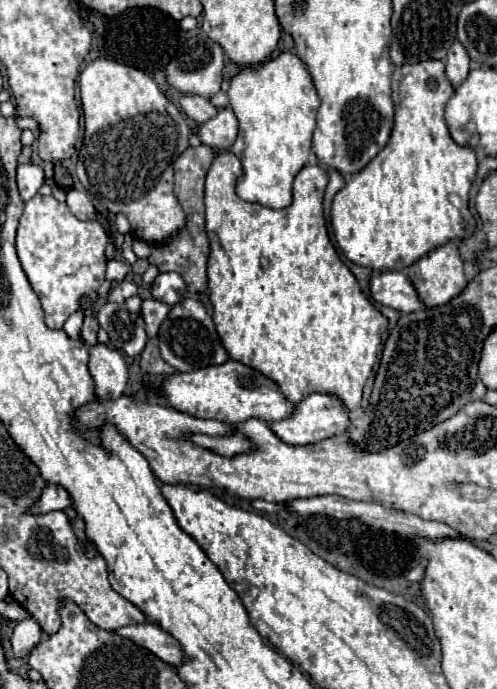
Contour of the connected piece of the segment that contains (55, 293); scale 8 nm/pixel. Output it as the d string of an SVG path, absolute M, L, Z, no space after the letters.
M35 196L25 204L23 216L19 218L19 228L17 228L17 256L21 260L21 266L31 282L31 288L41 300L43 312L45 312L45 324L49 328L63 328L65 320L79 310L79 298L89 294L95 300L95 292L99 284L105 280L105 246L109 238L103 230L103 226L93 220L93 222L81 222L77 220L67 204L57 202L53 196Z

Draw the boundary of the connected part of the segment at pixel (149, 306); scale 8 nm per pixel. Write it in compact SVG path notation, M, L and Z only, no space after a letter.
M143 300L143 308L141 308L141 312L143 312L143 320L145 320L145 324L147 324L147 336L149 338L157 338L157 330L159 330L159 326L165 322L165 318L167 318L167 314L169 314L169 306L167 304L161 304L161 302L157 302L157 300Z

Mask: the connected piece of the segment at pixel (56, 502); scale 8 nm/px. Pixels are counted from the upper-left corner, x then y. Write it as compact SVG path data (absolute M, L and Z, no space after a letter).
M45 486L39 500L33 506L29 506L27 512L33 516L41 516L53 510L63 510L69 504L71 504L71 498L67 498L65 490L59 490L59 486Z

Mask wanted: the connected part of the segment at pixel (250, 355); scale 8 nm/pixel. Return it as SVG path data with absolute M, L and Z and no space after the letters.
M225 152L219 154L207 174L207 184L205 184L205 208L207 208L207 236L209 236L209 244L211 244L211 256L209 256L209 290L211 290L211 304L213 304L213 320L217 326L217 334L229 354L231 360L243 362L259 372L263 372L267 378L275 380L279 384L279 388L283 390L283 394L291 400L291 402L301 402L305 400L309 394L313 392L329 392L329 394L337 394L339 398L343 398L343 404L349 410L359 408L361 404L361 396L363 396L363 386L367 382L367 378L373 372L373 366L377 362L379 350L381 350L381 336L389 326L389 320L375 308L375 304L363 294L363 290L359 288L357 278L351 274L351 270L341 262L335 246L331 244L329 232L327 232L327 224L325 224L325 216L323 216L323 194L325 194L325 186L329 182L327 172L321 168L321 164L305 164L299 174L295 176L293 182L293 202L291 206L283 208L283 210L273 210L273 208L265 208L265 206L255 206L251 202L245 202L237 196L235 186L239 176L243 174L243 166L239 162L239 158L233 152Z

